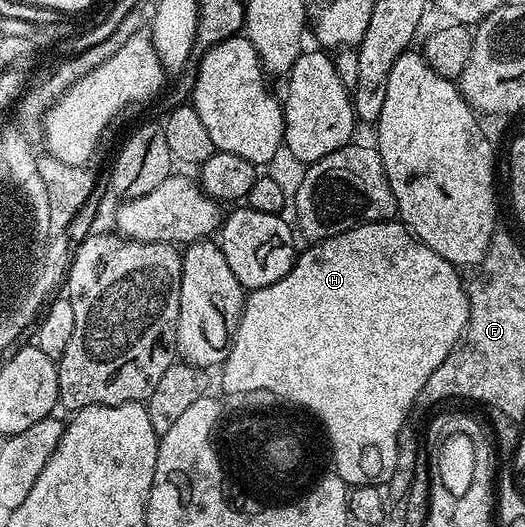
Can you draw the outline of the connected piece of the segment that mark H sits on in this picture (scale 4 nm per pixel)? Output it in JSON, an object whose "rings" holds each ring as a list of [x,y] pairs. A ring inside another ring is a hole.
{"rings":[[[392,219],[390,221],[374,221],[353,227],[344,233],[338,233],[332,237],[326,237],[324,241],[308,244],[296,256],[293,267],[277,283],[269,287],[252,289],[246,294],[243,302],[243,314],[238,319],[235,327],[235,335],[231,338],[231,348],[227,351],[227,357],[221,366],[223,372],[224,394],[248,393],[264,389],[273,395],[283,397],[293,402],[299,408],[307,410],[314,415],[319,424],[323,426],[326,440],[329,442],[332,458],[335,462],[335,470],[339,478],[354,487],[364,483],[375,483],[382,479],[390,478],[397,463],[397,443],[401,427],[408,424],[411,408],[416,408],[421,387],[429,380],[429,375],[445,363],[447,356],[455,350],[459,344],[463,332],[467,329],[469,319],[469,303],[467,302],[468,290],[465,281],[459,278],[460,270],[451,265],[437,251],[433,251],[428,245],[419,240],[402,221]]]}

